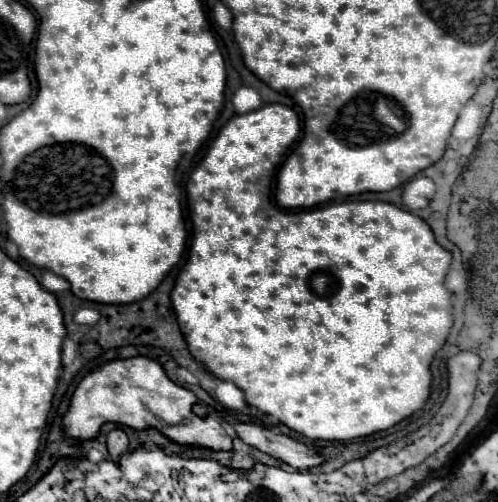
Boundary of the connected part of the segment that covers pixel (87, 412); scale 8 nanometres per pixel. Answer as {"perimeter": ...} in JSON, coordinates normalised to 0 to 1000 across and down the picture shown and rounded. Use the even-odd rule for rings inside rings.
{"perimeter":[[[299,711],[231,715],[179,739],[163,755],[127,835],[127,855],[147,875],[191,875],[211,839],[235,839],[275,859],[307,851],[355,886],[464,898],[468,871],[456,863],[452,843],[424,823],[412,831],[392,827],[388,807],[396,807],[396,791],[380,775],[351,767],[315,719]]]}

